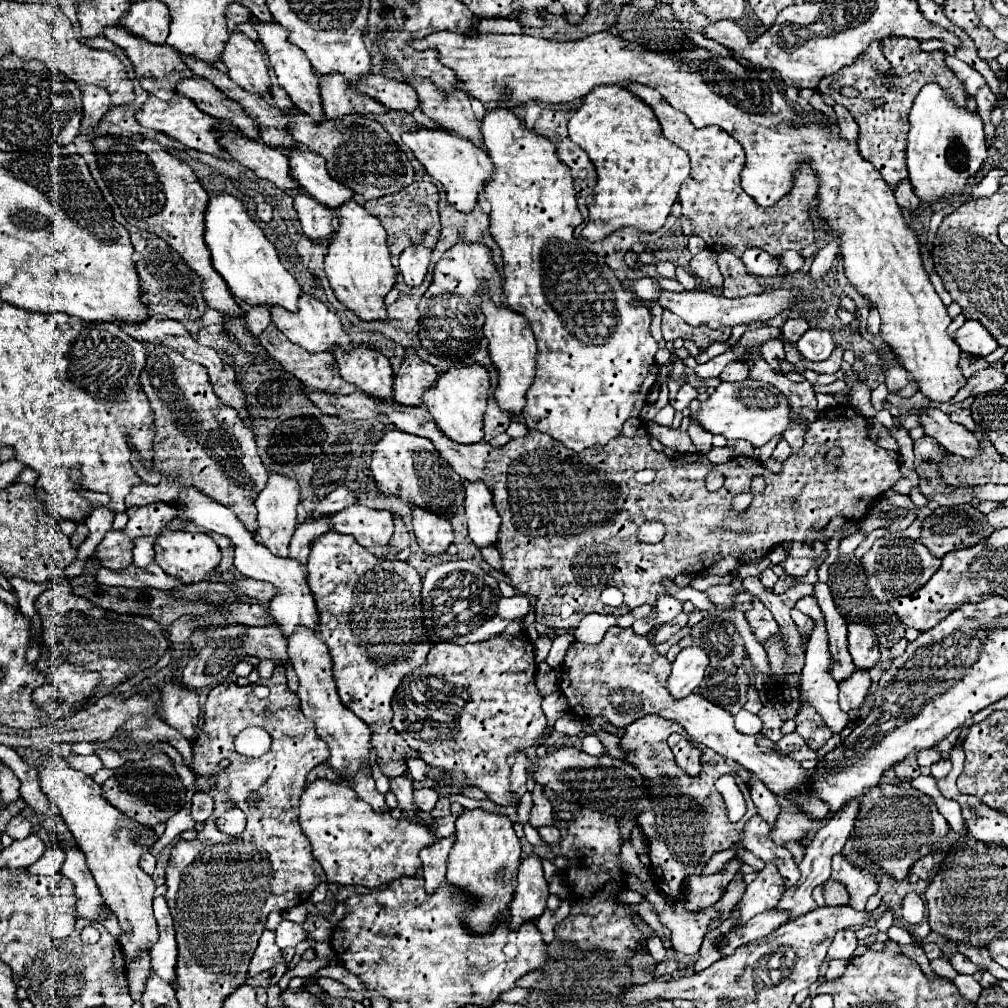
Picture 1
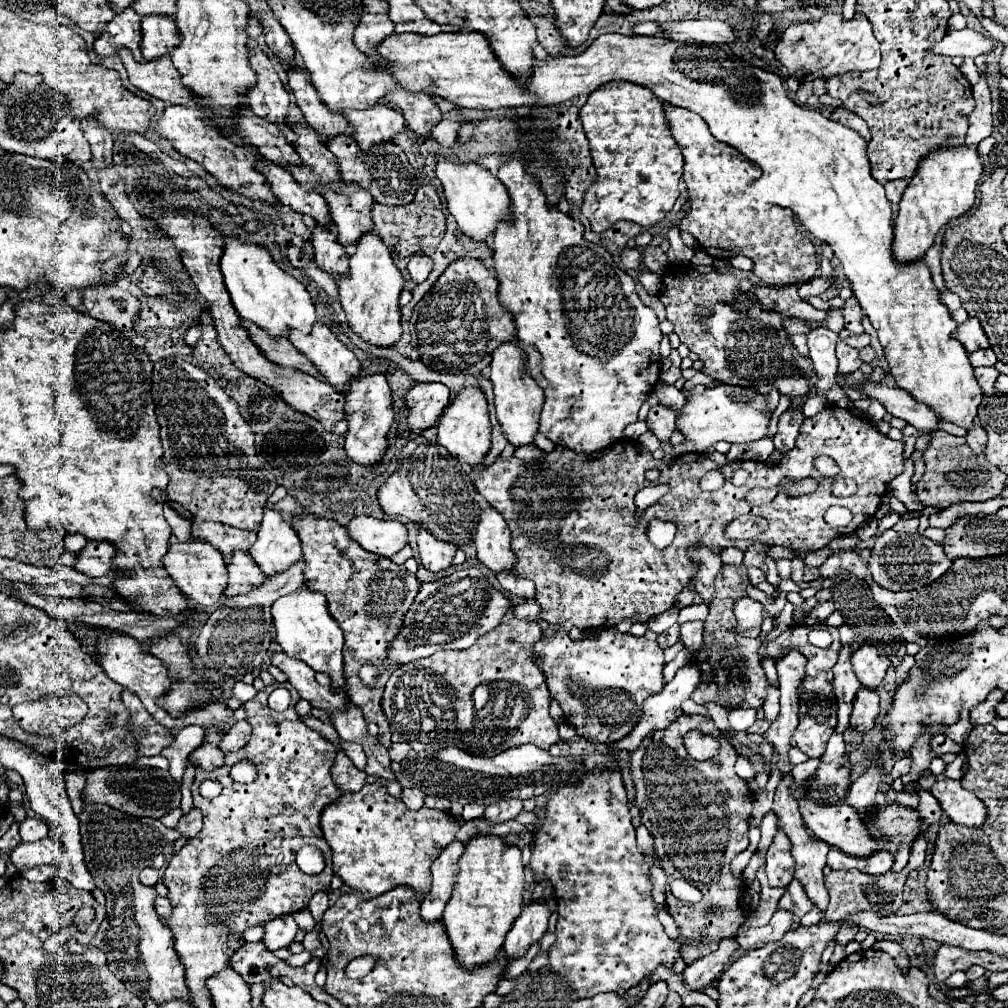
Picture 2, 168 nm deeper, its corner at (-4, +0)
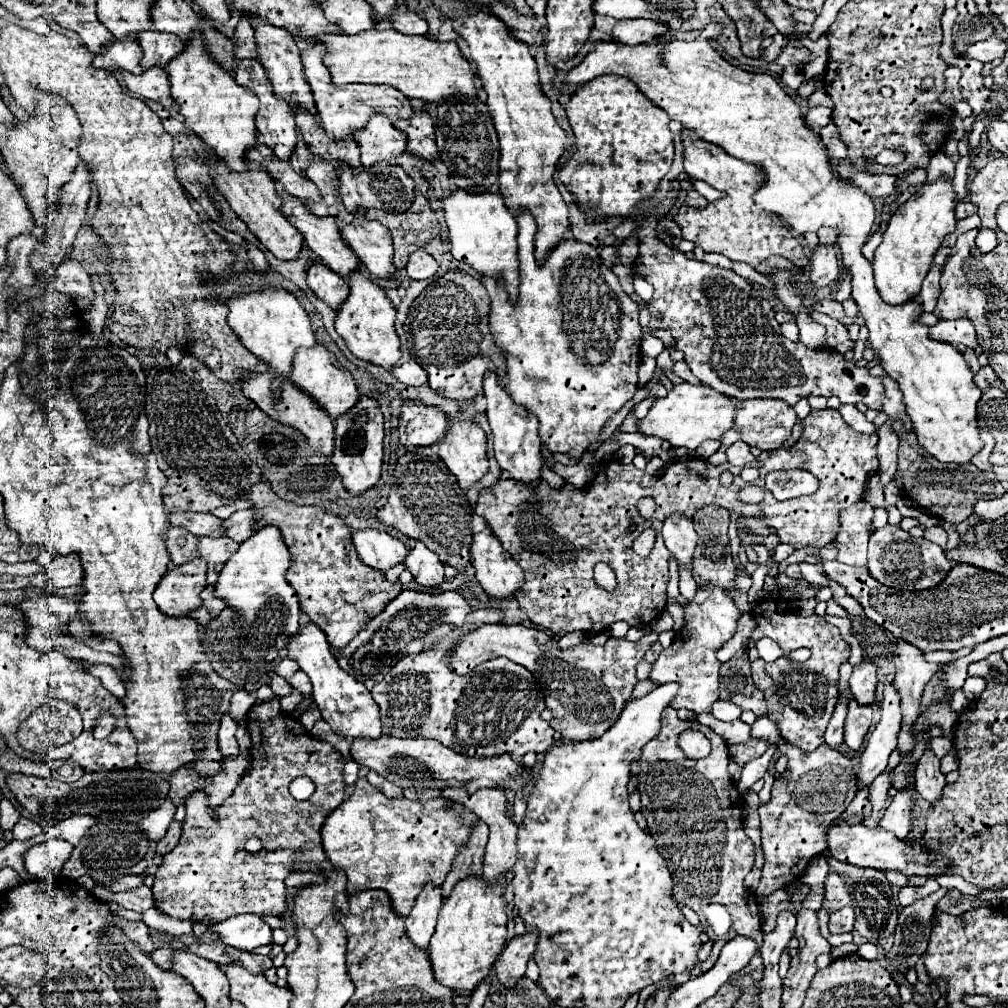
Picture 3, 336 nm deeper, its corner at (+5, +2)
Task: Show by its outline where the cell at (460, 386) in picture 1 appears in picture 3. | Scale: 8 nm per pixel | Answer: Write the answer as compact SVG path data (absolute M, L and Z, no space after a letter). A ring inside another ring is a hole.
M455 422L449 426L439 448L439 458L445 462L457 484L469 490L489 470L487 438L475 422Z

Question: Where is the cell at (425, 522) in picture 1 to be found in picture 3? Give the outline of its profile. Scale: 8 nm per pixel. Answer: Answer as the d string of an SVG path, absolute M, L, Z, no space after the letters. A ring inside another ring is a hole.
M421 542L415 544L415 548L409 552L405 560L405 570L409 570L417 584L423 588L433 588L443 584L443 566L437 562L437 556L427 550Z

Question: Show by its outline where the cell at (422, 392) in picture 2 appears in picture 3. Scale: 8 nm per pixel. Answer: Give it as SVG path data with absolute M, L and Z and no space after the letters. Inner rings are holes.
M405 400L399 416L399 442L403 446L433 446L443 440L449 420L437 408Z

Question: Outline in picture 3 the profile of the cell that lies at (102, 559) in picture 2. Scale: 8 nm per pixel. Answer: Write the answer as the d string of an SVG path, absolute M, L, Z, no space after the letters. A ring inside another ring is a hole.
M55 556L51 566L47 568L47 576L51 586L55 588L69 588L69 586L79 586L83 582L83 570L81 564L77 562L77 556Z

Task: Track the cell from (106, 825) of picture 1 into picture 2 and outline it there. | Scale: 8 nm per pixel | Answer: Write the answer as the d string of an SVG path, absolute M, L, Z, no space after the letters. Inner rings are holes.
M84 804L78 818L88 870L96 886L106 894L106 918L92 944L104 950L110 970L136 996L150 996L156 1004L174 998L188 1000L184 966L174 950L172 930L156 914L154 902L158 892L154 886L144 886L138 880L140 870L150 866L152 858L182 834L176 828L166 828L160 820L138 820L106 804Z

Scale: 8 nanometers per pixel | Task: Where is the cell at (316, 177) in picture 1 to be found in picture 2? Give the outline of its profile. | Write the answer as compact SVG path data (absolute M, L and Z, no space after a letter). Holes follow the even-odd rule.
M340 182L336 192L328 184L322 184L320 194L328 202L332 226L342 244L354 244L358 236L362 236L362 232L374 230L370 220L370 208L374 200L364 188L360 188L358 184Z

